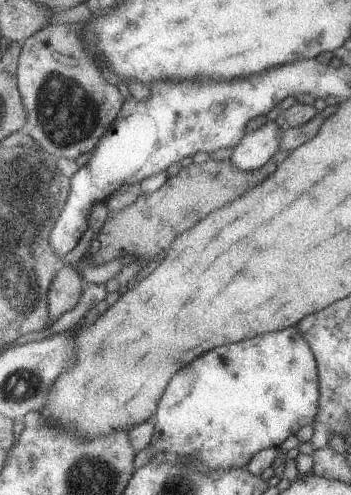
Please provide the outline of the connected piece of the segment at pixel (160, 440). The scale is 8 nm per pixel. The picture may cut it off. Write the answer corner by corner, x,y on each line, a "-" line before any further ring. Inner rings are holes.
287,327
280,331
258,335
252,340
244,340
244,342
238,342
238,344
228,344
228,346
214,348
214,350
206,352
206,356
200,356
194,362
190,362
188,366
184,366
166,386
166,391
163,393
154,415
155,430
149,445
153,452
152,458
166,463
184,464
186,458
192,457
206,464
210,469
226,469
227,467
246,469
254,454
268,448
280,448
290,435
296,435
300,428
314,424
319,412
320,394
319,375
314,354
296,327

